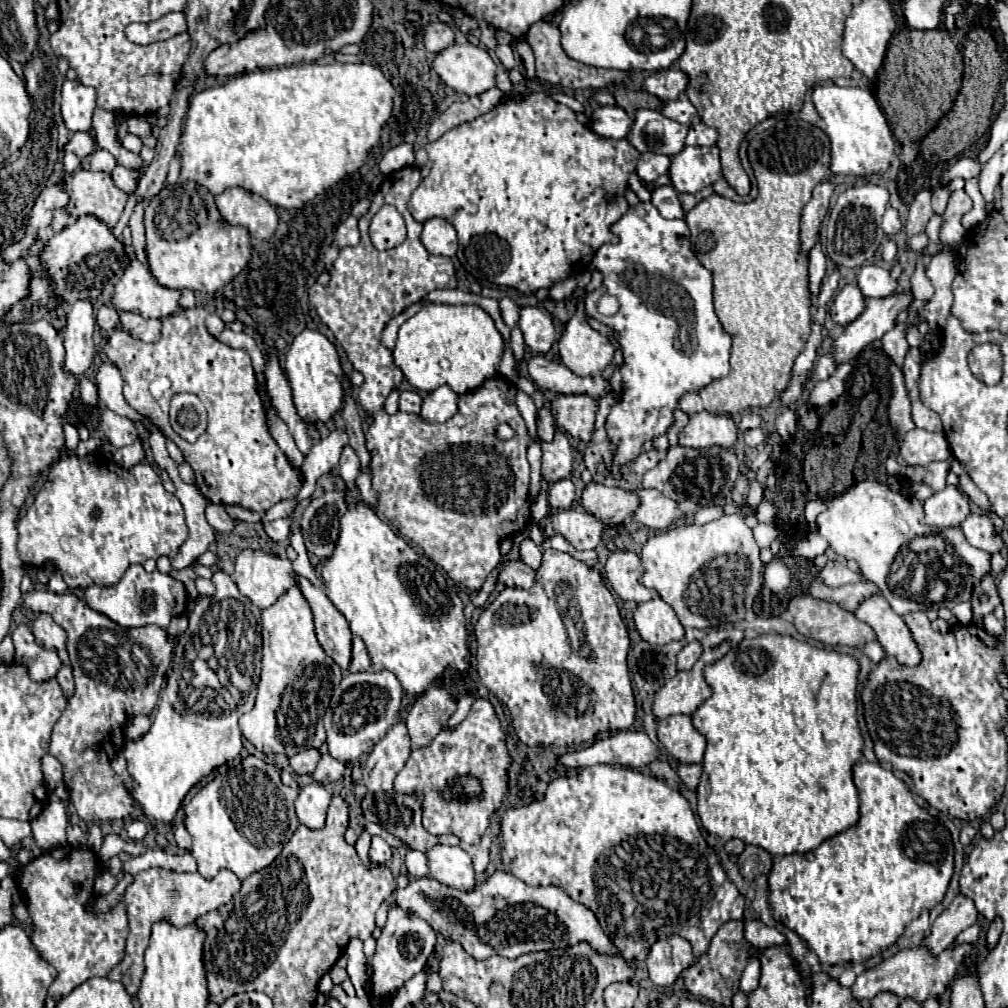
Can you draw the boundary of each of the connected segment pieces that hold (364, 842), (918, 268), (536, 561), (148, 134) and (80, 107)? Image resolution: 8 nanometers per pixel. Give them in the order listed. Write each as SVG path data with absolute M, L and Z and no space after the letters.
M363 831L355 843L355 849L358 856L361 861L370 868L375 866L369 858L371 838L372 837L368 832Z
M929 253L919 255L917 257L917 265L915 265L915 273L911 275L911 289L915 291L915 303L909 309L909 319L911 321L915 319L915 311L923 305L923 301L929 301L933 297L933 285L931 285L931 281L925 275L925 271L929 267L929 261L931 261Z
M525 539L523 543L521 543L521 559L529 565L529 567L533 567L533 569L537 569L539 565L541 565L541 549L531 541L531 539Z
M132 116L127 119L128 132L137 135L143 145L154 149L157 139L152 134L152 127L143 116Z
M65 57L58 59L58 69L64 76L61 89L61 115L65 127L71 131L89 131L91 129L91 115L95 109L95 89L85 87L79 81L66 78L69 65Z

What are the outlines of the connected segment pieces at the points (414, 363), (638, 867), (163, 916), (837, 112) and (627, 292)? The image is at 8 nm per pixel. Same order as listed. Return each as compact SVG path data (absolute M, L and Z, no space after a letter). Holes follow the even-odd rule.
M427 303L399 327L393 361L403 371L409 385L417 391L431 393L441 385L449 385L455 393L467 393L479 387L483 379L497 373L501 353L501 333L479 305Z
M595 765L595 767L585 767L585 769L581 769L581 771L577 771L569 777L555 779L555 781L549 783L547 793L541 801L533 801L527 807L507 809L503 813L499 839L501 839L501 863L503 863L505 871L513 873L517 879L521 879L527 885L555 885L555 887L561 887L573 901L589 907L595 913L597 921L601 921L601 927L605 929L605 933L617 945L621 957L625 957L627 961L643 961L649 953L649 947L661 935L665 935L665 937L681 935L683 939L687 939L693 945L693 955L701 957L705 953L705 949L709 949L709 941L713 939L717 929L723 923L727 923L727 919L743 919L743 905L745 905L743 895L727 879L727 875L723 873L723 869L719 865L719 859L717 859L715 851L705 843L687 799L677 789L671 789L667 783L663 783L663 781L655 779L653 775L643 773L639 769L615 767L615 765Z
M147 869L135 875L133 883L125 891L125 911L129 919L129 937L125 945L125 957L119 965L111 969L107 975L111 981L119 981L125 985L125 991L135 999L137 989L141 987L141 977L145 973L145 945L149 945L151 925L155 921L169 921L171 925L191 925L197 921L197 917L215 911L221 905L227 905L233 895L239 891L241 881L227 869L219 871L219 875L211 881L205 881L199 873L175 873L169 869Z
M821 85L813 89L811 97L819 117L825 123L825 133L831 141L831 171L841 175L871 175L889 169L895 141L891 129L871 95L861 87Z
M639 203L629 207L629 211L615 225L611 225L611 231L619 237L619 243L603 245L589 265L591 271L599 271L603 275L603 285L587 295L585 315L613 327L623 351L623 393L619 395L617 405L611 407L605 423L609 441L613 445L613 463L623 467L637 459L645 441L667 431L667 427L673 423L673 411L681 395L699 391L711 381L729 373L731 337L725 333L713 311L713 277L693 255L689 227L683 219L665 219L659 215L653 203ZM603 293L615 295L621 303L613 317L605 317L595 309Z

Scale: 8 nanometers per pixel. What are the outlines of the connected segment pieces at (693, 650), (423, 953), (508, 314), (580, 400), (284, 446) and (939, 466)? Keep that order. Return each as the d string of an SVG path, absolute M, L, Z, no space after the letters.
M699 641L685 645L677 655L677 669L691 669L697 663L697 659L701 657L701 653L703 653L703 647Z
M397 905L391 907L387 925L383 927L381 937L377 939L377 951L371 961L371 989L369 991L371 991L373 1001L387 1003L387 999L399 987L403 987L413 975L423 971L429 955L435 951L435 945L437 945L437 933L427 921L421 921L421 917Z
M501 299L499 301L499 307L501 307L501 315L503 315L503 321L507 327L517 327L517 317L521 317L521 309L519 305L515 305L511 299Z
M555 395L551 401L551 413L557 429L583 439L585 443L593 437L597 403L589 395Z
M273 409L267 411L267 425L269 425L269 433L273 435L275 443L279 445L279 449L287 455L287 459L291 461L291 465L299 471L301 469L301 463L303 463L303 455L301 451L297 449L293 437L289 435L289 429L287 425L277 417L277 413Z
M943 461L943 463L929 463L927 465L927 475L923 479L925 485L933 487L935 491L941 491L945 485L943 485L943 477L947 477L947 471L949 471L949 461Z

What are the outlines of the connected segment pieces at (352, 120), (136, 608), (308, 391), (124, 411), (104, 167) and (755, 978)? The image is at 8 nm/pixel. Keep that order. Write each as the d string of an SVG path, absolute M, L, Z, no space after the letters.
M303 63L303 65L277 67L277 69L259 69L255 73L245 73L245 75L233 77L223 85L205 89L205 91L195 93L191 97L187 117L185 117L185 125L183 125L183 133L181 133L181 141L177 145L177 153L181 155L181 177L203 185L205 189L209 189L209 193L213 197L221 195L225 189L243 187L251 193L261 195L265 201L269 201L275 207L299 209L301 205L315 199L319 193L323 193L325 189L329 189L331 185L341 181L345 175L357 171L363 165L369 149L379 141L381 129L391 115L393 95L395 95L393 85L387 81L387 77L381 73L381 69L375 67L375 65L365 65L365 63L347 63L347 65L341 65L341 63L327 63L327 65Z
M131 565L123 579L113 585L113 587L87 587L85 593L83 593L83 601L103 613L105 617L109 617L111 621L115 621L117 625L121 627L145 627L145 625L157 625L161 629L167 629L171 617L175 615L175 605L177 605L177 599L179 599L179 615L185 613L185 607L187 607L187 593L185 593L185 587L181 581L173 579L171 575L163 575L159 571L153 571L153 573L147 573L141 565Z
M305 329L303 333L295 337L285 357L285 373L293 389L293 401L295 401L297 413L307 423L317 423L317 421L327 423L341 409L343 405L343 387L341 387L343 369L341 369L339 355L333 343L319 331Z
M103 363L95 375L95 381L97 381L97 389L99 389L99 403L105 409L111 409L113 413L117 413L121 417L129 417L137 425L143 421L143 417L125 403L123 393L121 393L123 377L113 363Z
M95 149L89 157L89 167L93 171L103 171L103 173L111 173L115 169L115 157L109 151L103 149Z
M749 959L743 975L741 975L741 991L745 995L753 993L753 989L757 989L759 985L759 961L757 959Z

